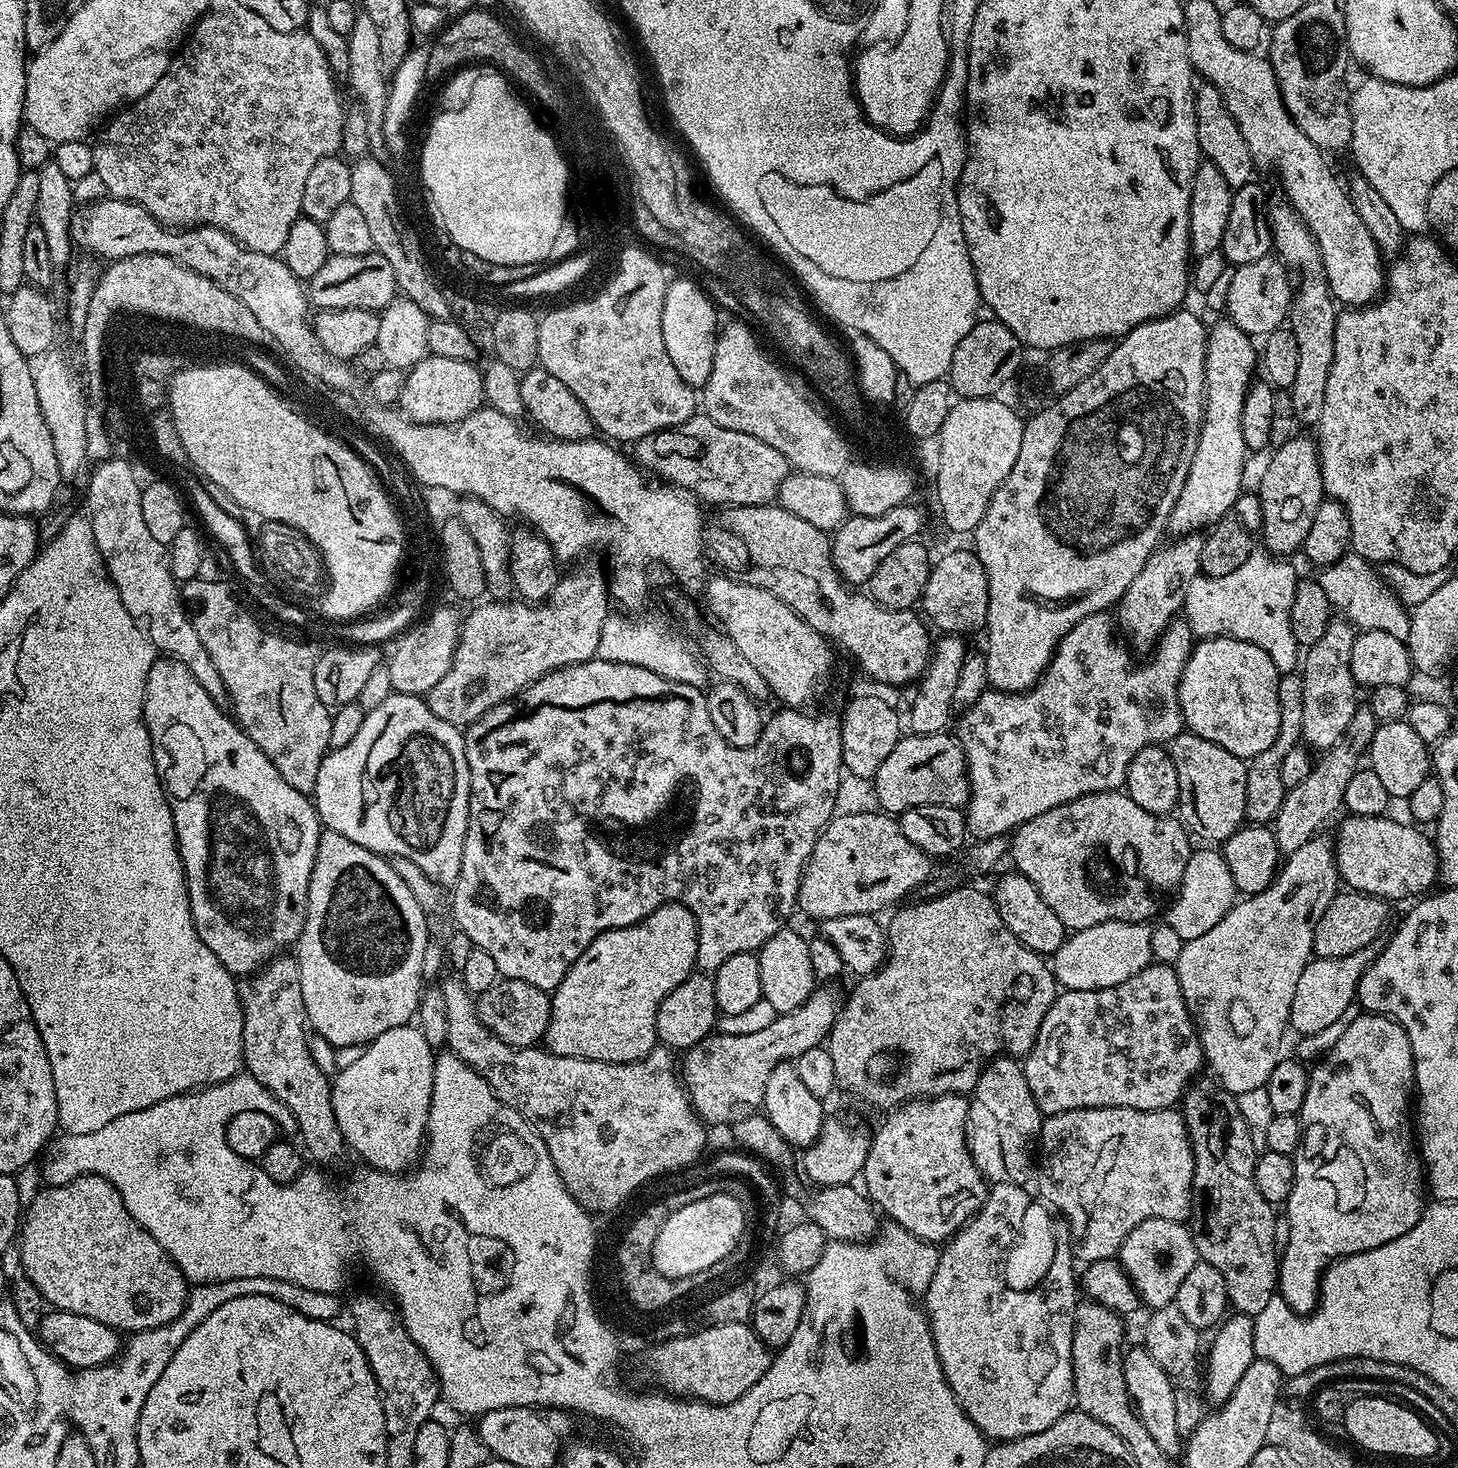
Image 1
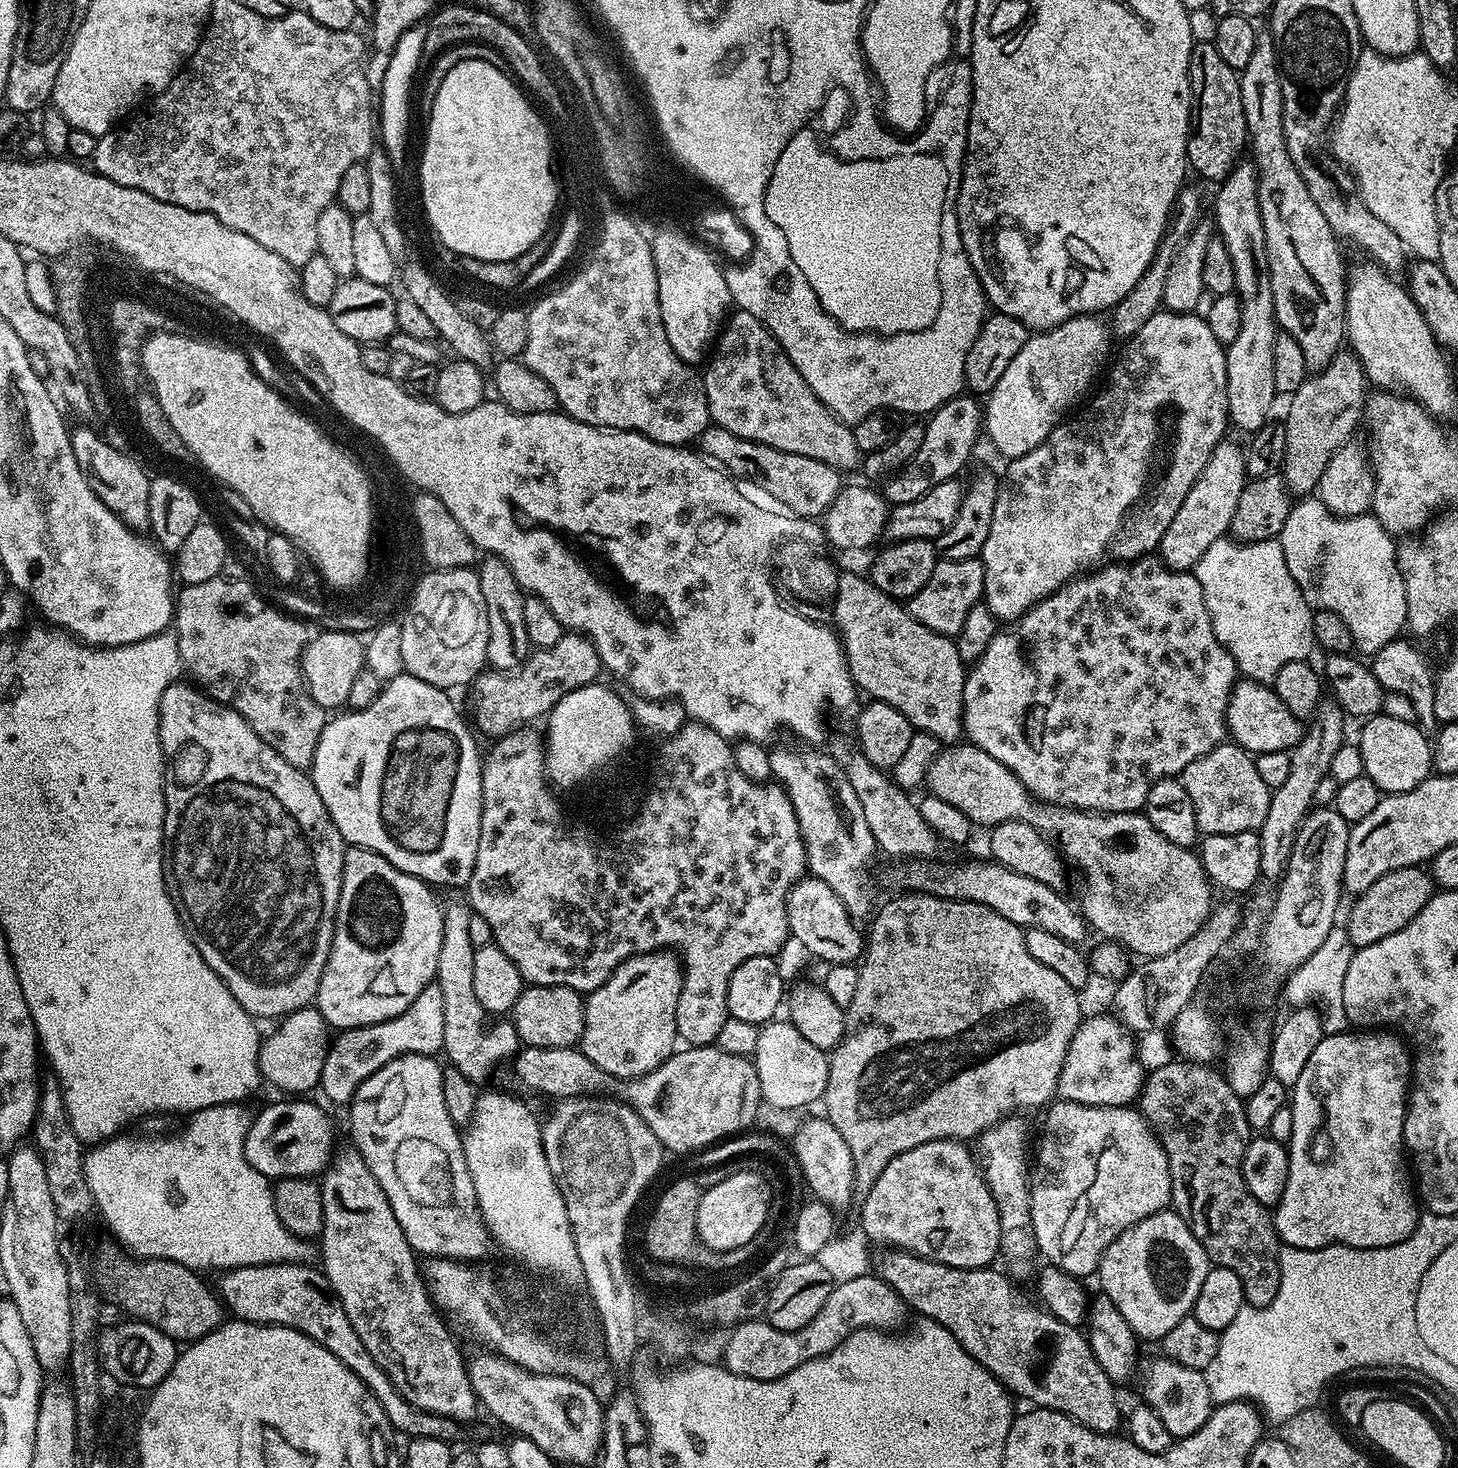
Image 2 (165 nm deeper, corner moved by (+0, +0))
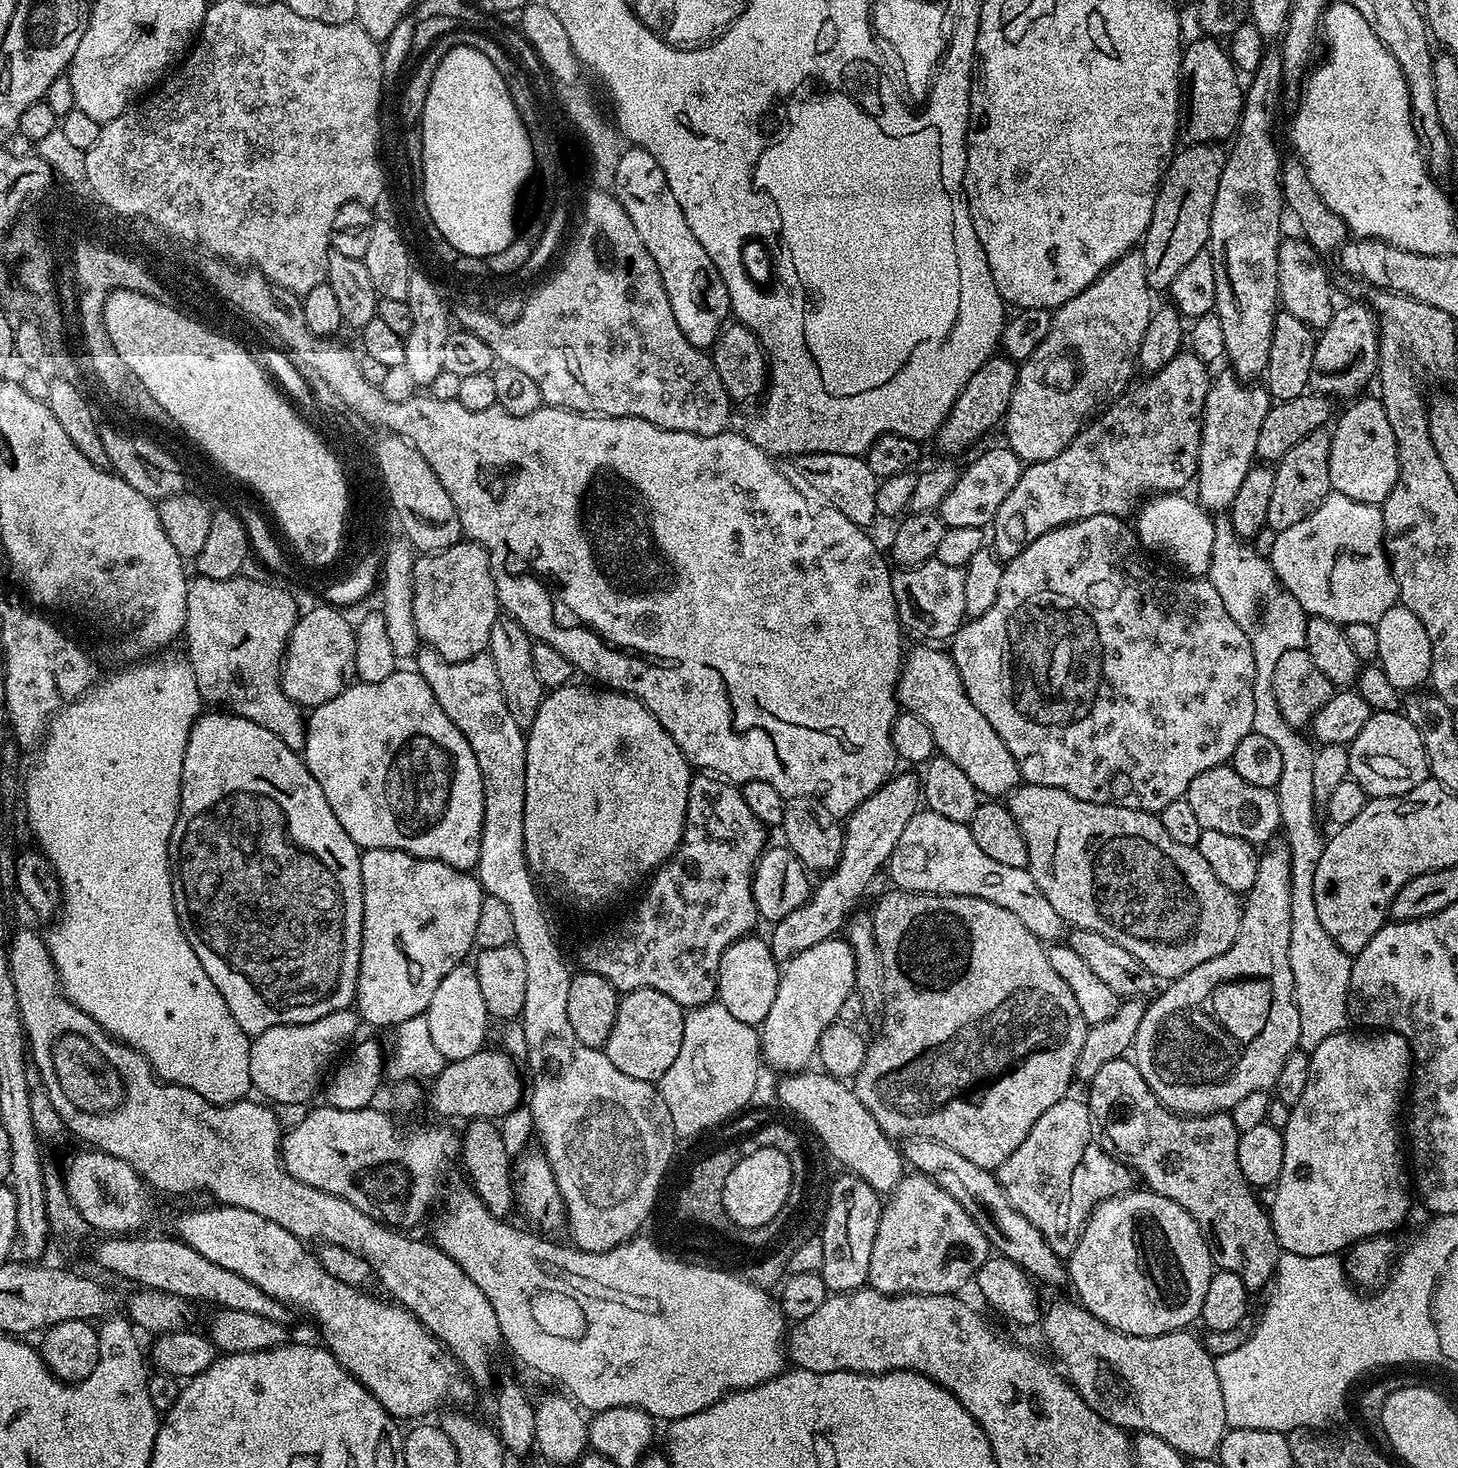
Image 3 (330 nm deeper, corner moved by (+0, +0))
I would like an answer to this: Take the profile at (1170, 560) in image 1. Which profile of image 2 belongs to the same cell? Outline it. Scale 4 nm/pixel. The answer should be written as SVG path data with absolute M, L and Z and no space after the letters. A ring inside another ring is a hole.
M1221 440L1220 445L1210 454L1210 462L1202 466L1202 474L1198 474L1194 486L1190 486L1190 494L1182 498L1182 506L1178 506L1174 522L1170 522L1170 526L1166 526L1166 534L1162 534L1158 556L1164 567L1171 568L1173 572L1195 569L1198 558L1206 554L1206 549L1212 543L1225 539L1231 529L1234 509L1238 506L1238 498L1242 498L1246 473L1245 449L1241 445L1239 448L1231 444L1230 440Z

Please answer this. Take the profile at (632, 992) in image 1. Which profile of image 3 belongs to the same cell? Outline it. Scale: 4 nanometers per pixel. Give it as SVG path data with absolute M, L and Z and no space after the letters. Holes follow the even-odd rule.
M649 988L623 993L619 1001L610 1038L602 1051L608 1055L610 1062L614 1062L614 1066L618 1066L618 1070L622 1070L622 1074L658 1082L662 1074L670 1070L674 1058L678 1058L678 1050L682 1050L685 1009L680 1008L674 998L666 998L666 994Z

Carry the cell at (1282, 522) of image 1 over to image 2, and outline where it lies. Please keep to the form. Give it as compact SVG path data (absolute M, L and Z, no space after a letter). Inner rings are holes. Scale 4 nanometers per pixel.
M1341 350L1330 358L1326 367L1313 371L1308 379L1298 386L1298 390L1291 393L1288 404L1288 417L1282 420L1286 434L1286 454L1282 475L1284 486L1296 498L1304 498L1315 493L1320 486L1322 470L1326 470L1330 458L1343 444L1349 443L1356 432L1356 427L1361 427L1364 414L1364 403L1370 395L1368 376L1364 373L1364 364L1351 350Z

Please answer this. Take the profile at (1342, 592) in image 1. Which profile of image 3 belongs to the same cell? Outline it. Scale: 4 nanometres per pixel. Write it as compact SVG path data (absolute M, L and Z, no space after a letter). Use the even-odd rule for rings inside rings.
M1331 491L1322 503L1319 504L1318 510L1312 511L1301 522L1298 522L1297 525L1290 526L1289 529L1277 533L1273 539L1275 540L1272 548L1268 550L1272 569L1280 580L1281 587L1287 589L1290 594L1294 595L1294 598L1298 599L1299 605L1302 606L1304 612L1308 613L1309 617L1326 618L1328 621L1333 621L1341 626L1353 624L1354 622L1376 624L1388 608L1397 605L1399 599L1397 583L1394 582L1392 568L1389 566L1388 556L1384 550L1384 514L1381 507L1374 504L1354 502L1352 498L1348 498L1344 494Z

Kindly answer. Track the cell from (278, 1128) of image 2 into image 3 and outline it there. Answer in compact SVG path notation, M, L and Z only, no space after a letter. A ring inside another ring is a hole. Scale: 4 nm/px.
M327 1106L313 1107L298 1126L289 1128L283 1133L280 1141L280 1159L284 1161L284 1169L294 1178L298 1178L298 1182L302 1182L306 1186L314 1186L326 1194L334 1194L338 1198L350 1202L350 1206L362 1210L362 1214L373 1216L381 1224L387 1224L389 1228L397 1230L412 1230L408 1228L412 1228L424 1220L424 1172L442 1171L447 1166L448 1160L455 1161L459 1154L460 1136L457 1133L452 1133L448 1128L416 1128L413 1132L403 1132L402 1129L396 1128L395 1122L386 1113L379 1112L376 1106L369 1106L362 1110L338 1110Z

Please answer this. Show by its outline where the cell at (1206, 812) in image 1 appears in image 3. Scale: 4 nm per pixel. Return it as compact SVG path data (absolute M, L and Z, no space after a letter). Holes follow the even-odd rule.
M1228 764L1202 770L1202 774L1190 782L1186 799L1203 830L1234 834L1234 838L1246 838L1257 846L1267 844L1281 831L1280 807L1275 791L1245 782Z

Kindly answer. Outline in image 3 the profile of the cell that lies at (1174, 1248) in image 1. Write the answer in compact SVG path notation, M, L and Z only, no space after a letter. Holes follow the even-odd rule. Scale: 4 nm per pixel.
M1129 1190L1121 1196L1103 1200L1089 1214L1088 1221L1084 1223L1084 1229L1080 1231L1080 1237L1074 1250L1066 1258L1068 1278L1071 1287L1076 1287L1077 1294L1075 1293L1075 1295L1078 1297L1079 1303L1083 1304L1090 1314L1094 1314L1094 1318L1098 1318L1114 1330L1125 1332L1128 1336L1161 1336L1167 1332L1179 1332L1192 1326L1188 1324L1197 1323L1202 1310L1202 1301L1206 1298L1206 1289L1210 1287L1210 1278L1214 1271L1212 1255L1208 1249L1208 1243L1204 1241L1204 1235L1200 1232L1198 1222L1194 1222L1194 1218L1190 1218L1190 1214L1186 1214L1186 1210L1182 1210L1182 1206L1178 1206L1178 1202L1170 1202L1170 1198L1162 1198L1157 1192L1136 1191Z

